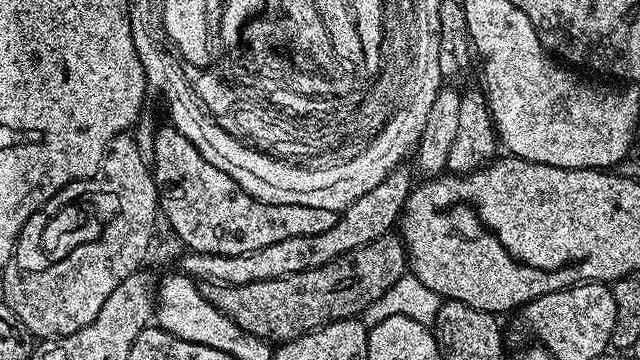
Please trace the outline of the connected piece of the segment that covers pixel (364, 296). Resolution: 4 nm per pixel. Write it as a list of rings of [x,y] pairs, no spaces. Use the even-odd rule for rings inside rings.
[[[392,231],[387,236],[369,243],[365,247],[357,247],[325,263],[321,267],[313,267],[309,271],[297,271],[297,275],[285,275],[277,279],[261,279],[253,283],[241,283],[240,285],[222,285],[219,281],[204,280],[199,285],[201,295],[213,303],[219,311],[229,315],[243,331],[249,331],[251,335],[257,335],[263,341],[282,343],[296,341],[301,335],[312,333],[314,329],[320,329],[322,325],[328,325],[331,321],[340,321],[346,317],[359,317],[397,279],[408,276],[407,249],[403,246],[403,239],[398,232]]]

